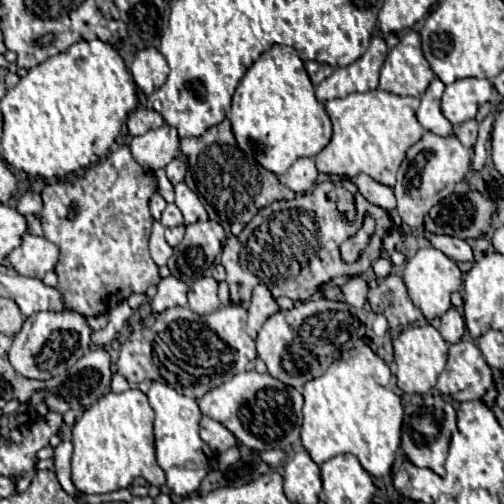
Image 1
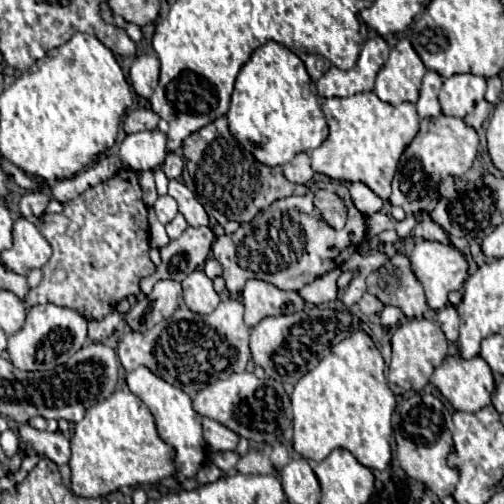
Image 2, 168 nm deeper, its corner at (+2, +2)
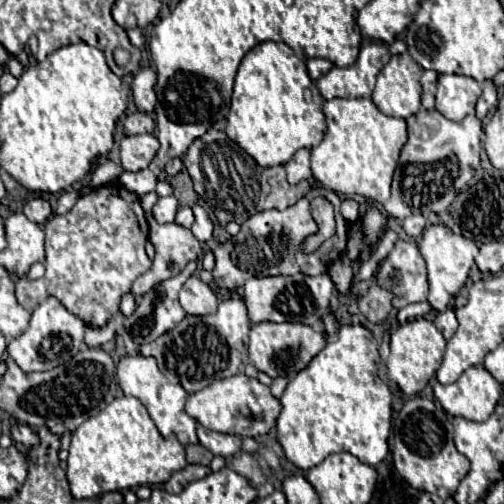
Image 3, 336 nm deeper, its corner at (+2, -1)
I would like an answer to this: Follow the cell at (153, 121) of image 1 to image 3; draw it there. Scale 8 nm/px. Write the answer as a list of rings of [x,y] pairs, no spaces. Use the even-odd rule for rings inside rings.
[[[131,113],[125,119],[125,135],[139,135],[139,133],[153,133],[155,121],[147,113]]]

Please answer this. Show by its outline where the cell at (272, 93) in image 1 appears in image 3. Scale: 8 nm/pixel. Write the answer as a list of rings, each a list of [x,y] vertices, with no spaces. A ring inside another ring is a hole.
[[[263,41],[239,65],[225,133],[259,165],[285,165],[297,149],[311,149],[321,143],[325,135],[321,103],[321,93],[311,81],[305,63],[284,43]]]

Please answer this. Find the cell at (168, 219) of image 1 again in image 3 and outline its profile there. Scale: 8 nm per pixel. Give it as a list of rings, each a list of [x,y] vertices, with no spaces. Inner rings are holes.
[[[173,195],[157,199],[157,203],[153,205],[153,217],[157,223],[171,223],[175,219],[175,213],[177,213],[177,199]]]

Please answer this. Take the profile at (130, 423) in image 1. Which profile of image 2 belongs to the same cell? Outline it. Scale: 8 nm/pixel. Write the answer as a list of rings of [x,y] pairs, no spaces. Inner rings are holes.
[[[117,388],[105,402],[99,402],[97,406],[89,408],[85,412],[85,418],[75,424],[75,432],[71,436],[71,490],[77,496],[85,498],[99,498],[105,494],[111,494],[123,486],[139,486],[139,484],[155,484],[167,476],[173,474],[173,448],[167,446],[155,428],[153,416],[145,402],[137,398],[129,390]]]

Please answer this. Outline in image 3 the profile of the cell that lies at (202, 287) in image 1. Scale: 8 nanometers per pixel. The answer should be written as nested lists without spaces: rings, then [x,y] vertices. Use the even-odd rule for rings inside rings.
[[[191,275],[179,291],[181,307],[189,315],[209,315],[217,311],[217,297],[207,283],[203,283],[197,275]]]

